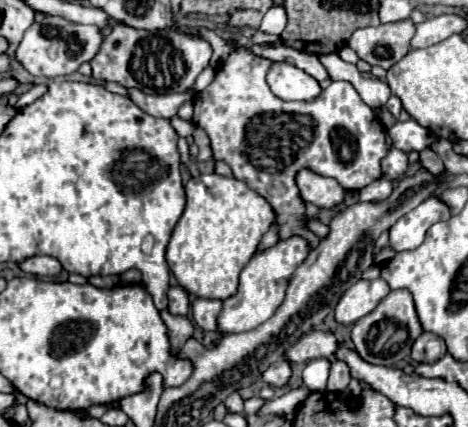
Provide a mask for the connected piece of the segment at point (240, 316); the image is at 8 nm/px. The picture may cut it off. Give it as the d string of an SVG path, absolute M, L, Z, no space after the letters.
M292 237L288 241L280 241L274 247L254 255L248 265L240 273L238 291L222 301L222 311L218 313L216 325L218 333L230 335L230 333L242 333L256 329L260 323L270 319L278 305L284 301L288 281L294 273L294 269L308 257L308 243L302 237Z

